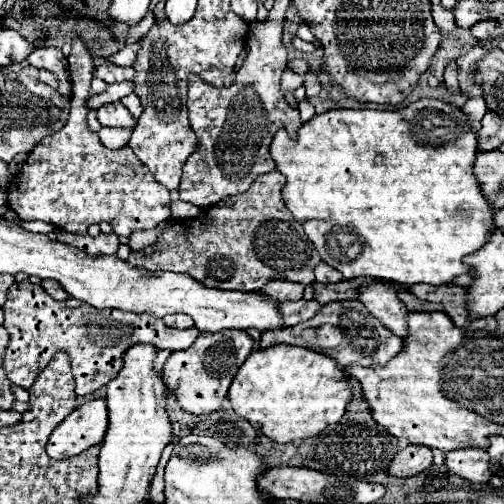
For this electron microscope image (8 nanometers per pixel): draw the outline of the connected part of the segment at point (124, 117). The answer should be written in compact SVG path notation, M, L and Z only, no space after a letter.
M121 103L103 105L97 111L97 121L103 127L135 127L135 121L133 121L131 113Z

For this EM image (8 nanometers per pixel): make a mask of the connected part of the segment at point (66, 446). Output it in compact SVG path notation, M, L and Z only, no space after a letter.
M93 399L77 407L59 427L51 433L47 455L51 459L67 459L99 445L109 425L105 399Z

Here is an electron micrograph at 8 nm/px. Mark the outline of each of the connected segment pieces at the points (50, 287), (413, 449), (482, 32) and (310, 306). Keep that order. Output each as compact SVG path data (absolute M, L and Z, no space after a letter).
M41 281L41 287L43 287L53 299L59 299L59 301L69 299L69 293L65 293L65 289L61 289L61 285L57 285L55 281Z
M407 445L403 451L399 451L389 467L387 473L393 477L413 477L433 465L433 453L429 447L423 445Z
M485 17L483 21L477 21L477 25L473 25L473 27L469 29L469 33L471 33L475 39L489 39L489 37L493 37L495 25L497 25L497 19Z
M285 301L279 305L279 313L283 319L283 327L293 327L301 321L311 319L317 311L319 311L319 303L317 301Z

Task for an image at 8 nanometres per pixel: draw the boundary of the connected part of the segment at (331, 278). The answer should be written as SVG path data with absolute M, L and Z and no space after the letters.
M319 263L315 269L315 281L319 281L319 283L337 283L341 279L343 279L343 275L337 269L329 267L327 263Z

